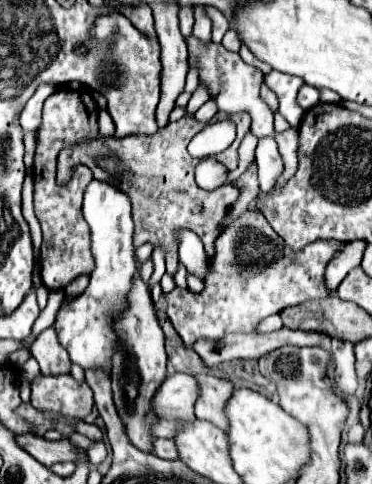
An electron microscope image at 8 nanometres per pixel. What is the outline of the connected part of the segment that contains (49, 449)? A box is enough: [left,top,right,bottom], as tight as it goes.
[16,434,76,466]

